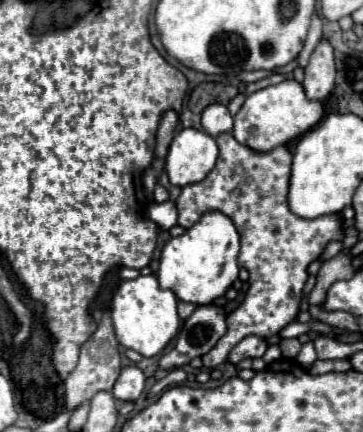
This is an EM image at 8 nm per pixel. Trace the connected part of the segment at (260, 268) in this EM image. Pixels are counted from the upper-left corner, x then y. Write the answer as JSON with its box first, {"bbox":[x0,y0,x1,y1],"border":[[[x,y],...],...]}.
{"bbox":[176,133,344,369],"border":[[[232,133],[218,135],[216,143],[220,149],[216,167],[204,181],[182,187],[184,191],[176,199],[178,225],[188,229],[202,213],[212,209],[230,217],[240,233],[242,249],[238,265],[248,269],[250,289],[240,307],[226,317],[226,333],[206,355],[202,355],[202,365],[206,369],[226,363],[230,349],[244,337],[258,335],[267,339],[296,321],[308,279],[308,265],[324,253],[330,241],[340,241],[344,237],[342,213],[302,219],[290,211],[286,197],[290,187],[292,153],[286,145],[278,145],[270,151],[254,151],[238,143]]]}

